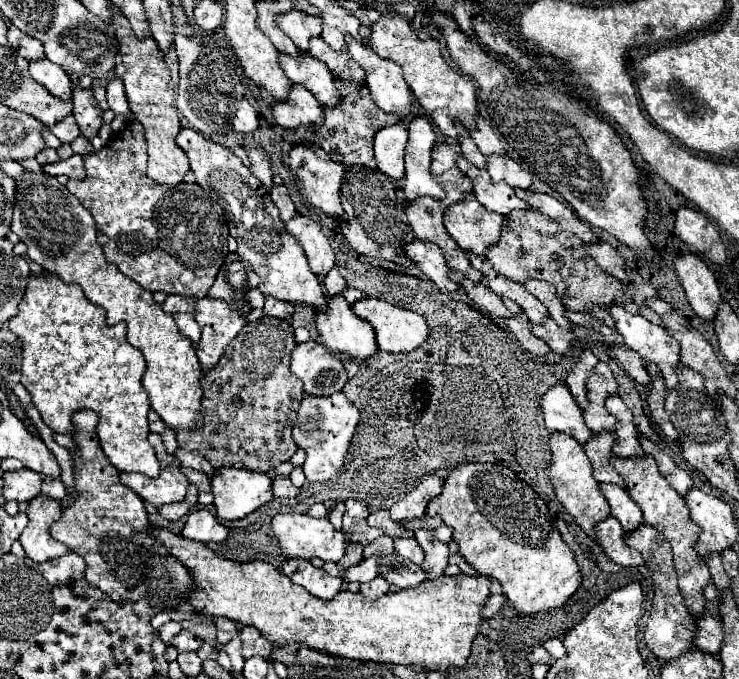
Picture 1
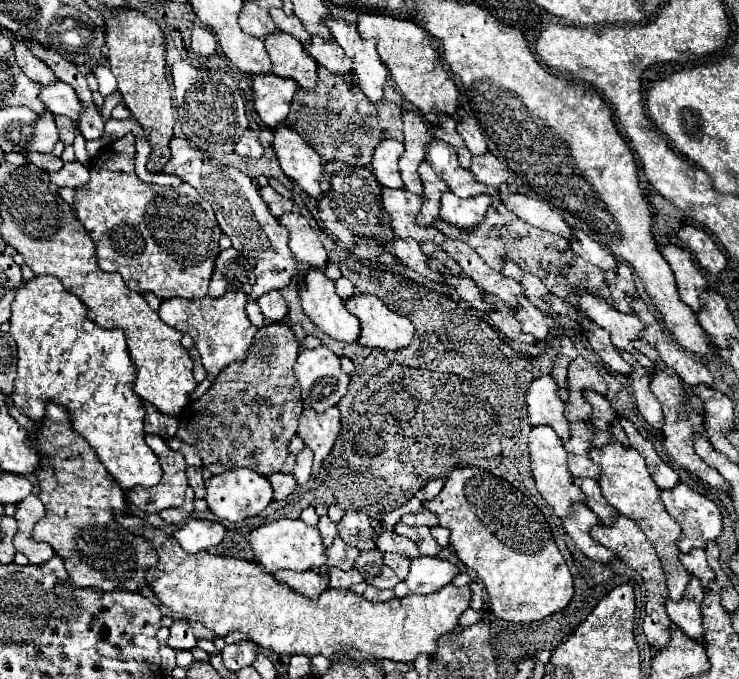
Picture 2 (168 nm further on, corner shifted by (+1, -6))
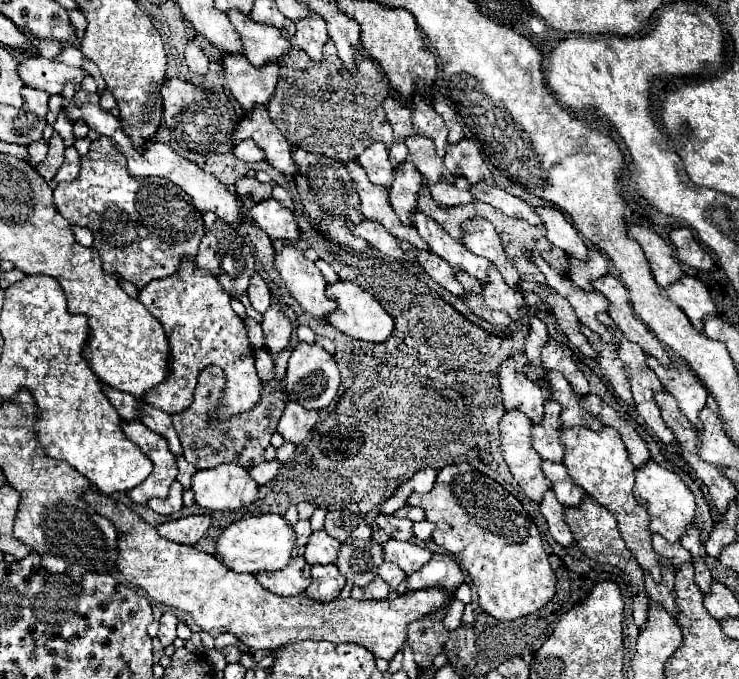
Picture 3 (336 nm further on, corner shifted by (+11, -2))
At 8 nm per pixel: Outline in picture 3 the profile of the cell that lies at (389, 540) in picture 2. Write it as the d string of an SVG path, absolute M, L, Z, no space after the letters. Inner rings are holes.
M388 540L384 544L384 560L398 564L406 574L416 572L422 568L428 560L432 558L432 552L426 548L420 548L412 542L398 542L398 540Z

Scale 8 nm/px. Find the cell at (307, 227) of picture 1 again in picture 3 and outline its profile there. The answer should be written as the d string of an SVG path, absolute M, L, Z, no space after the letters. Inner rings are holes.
M268 198L258 202L250 208L248 216L272 238L272 240L284 240L284 242L296 242L300 236L300 230L296 226L294 214L284 208L278 200Z

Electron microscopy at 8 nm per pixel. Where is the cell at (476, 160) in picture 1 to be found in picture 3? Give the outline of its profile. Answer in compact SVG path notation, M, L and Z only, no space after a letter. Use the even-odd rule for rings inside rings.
M420 104L416 106L414 114L412 114L412 124L416 128L418 134L432 138L436 144L436 154L442 158L446 152L446 124L444 120L434 112L434 108L430 104Z

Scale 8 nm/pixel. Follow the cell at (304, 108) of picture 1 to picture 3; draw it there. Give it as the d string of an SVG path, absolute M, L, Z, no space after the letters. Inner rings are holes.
M224 54L222 58L226 84L232 96L244 110L252 110L254 104L266 104L278 82L278 64L270 62L264 68L252 68L242 54Z

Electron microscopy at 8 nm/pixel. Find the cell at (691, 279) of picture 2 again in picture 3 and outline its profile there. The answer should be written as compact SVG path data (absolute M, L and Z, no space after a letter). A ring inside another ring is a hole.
M628 224L626 232L642 246L646 260L650 264L650 272L660 288L666 288L668 284L676 282L682 276L682 270L674 258L674 250L654 230Z

